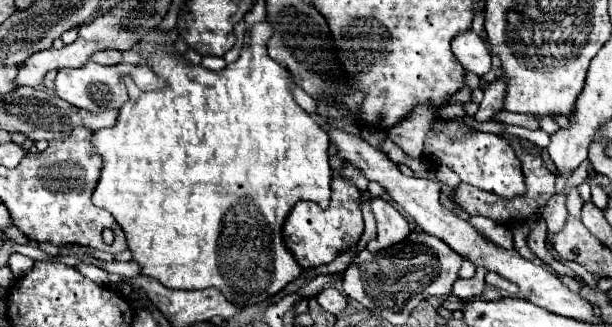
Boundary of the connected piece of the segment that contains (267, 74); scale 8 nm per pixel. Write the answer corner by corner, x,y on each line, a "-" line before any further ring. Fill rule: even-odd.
265,18
253,26
249,26
249,38
251,44
243,44
239,58
233,64
227,64
223,70
213,72
207,70
201,64
191,64
181,54
173,54
161,44
153,44
151,52
141,58
139,64
147,64
159,78
165,80
165,88
143,92
131,76
125,76
125,84
129,90
129,100
119,108
117,124
113,128
103,128
93,132
93,148
101,156
101,176
97,182
97,188
93,192
93,204
105,208
113,214
113,218
123,228
129,250
133,252
133,260
141,266
141,272
153,280
159,280
167,288
181,288
181,290
203,290
203,288
219,288
229,300
255,304
261,300
267,300
269,296
277,294
281,288
285,288
291,280
295,280
301,274
301,266
293,260
293,256
287,252
283,240
281,240
281,228
289,214
289,210
299,200
313,200
321,208
329,206
331,200
331,180
333,170
329,166
329,136
323,132
323,128
295,102
293,98
293,78
285,66
275,62
267,52
267,42
273,34
271,22
-
207,78
215,78
213,86
207,86

